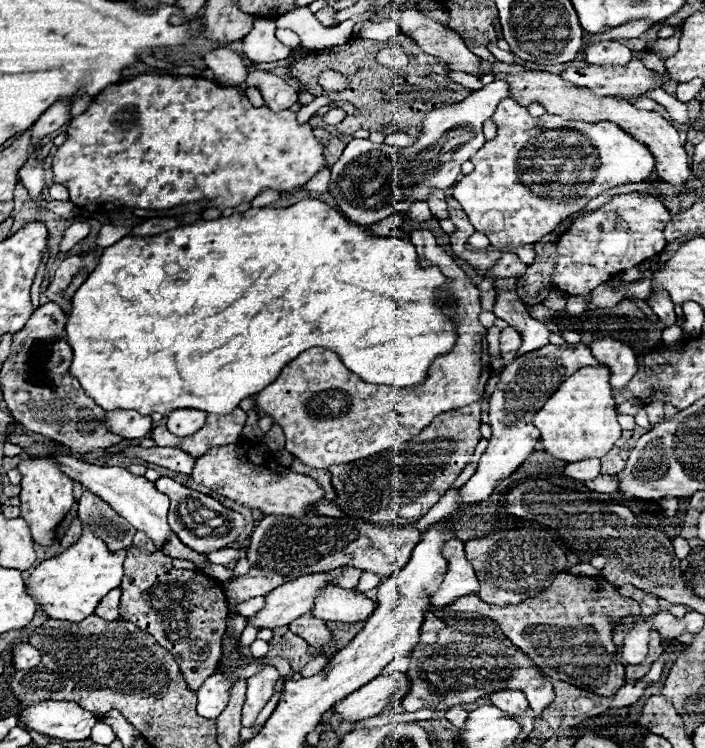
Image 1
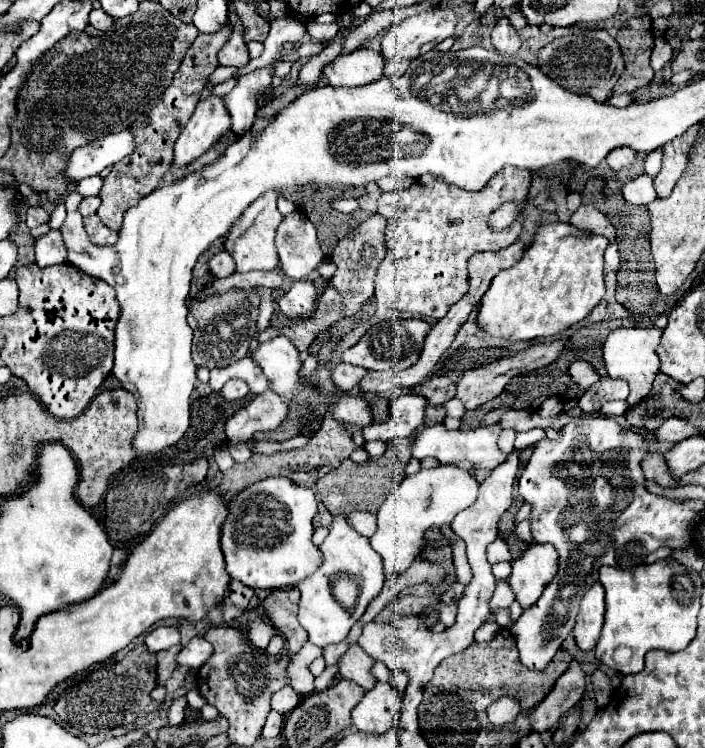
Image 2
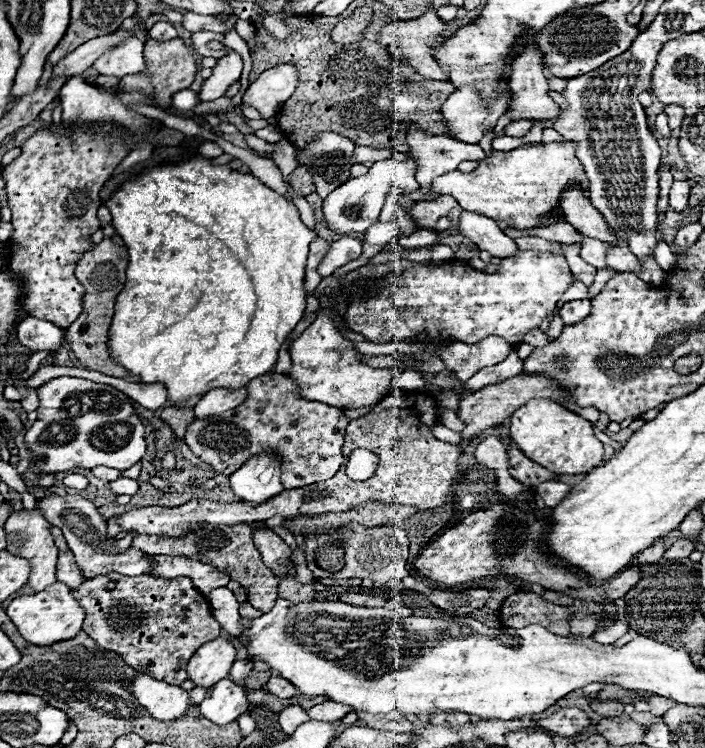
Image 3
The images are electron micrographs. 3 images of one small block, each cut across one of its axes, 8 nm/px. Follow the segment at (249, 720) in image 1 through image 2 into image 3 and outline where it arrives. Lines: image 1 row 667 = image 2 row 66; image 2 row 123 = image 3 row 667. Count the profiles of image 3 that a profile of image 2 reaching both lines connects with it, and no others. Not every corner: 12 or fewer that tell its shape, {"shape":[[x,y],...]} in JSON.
{"shape":[[236,660],[228,678],[244,686],[252,672],[250,660]]}

